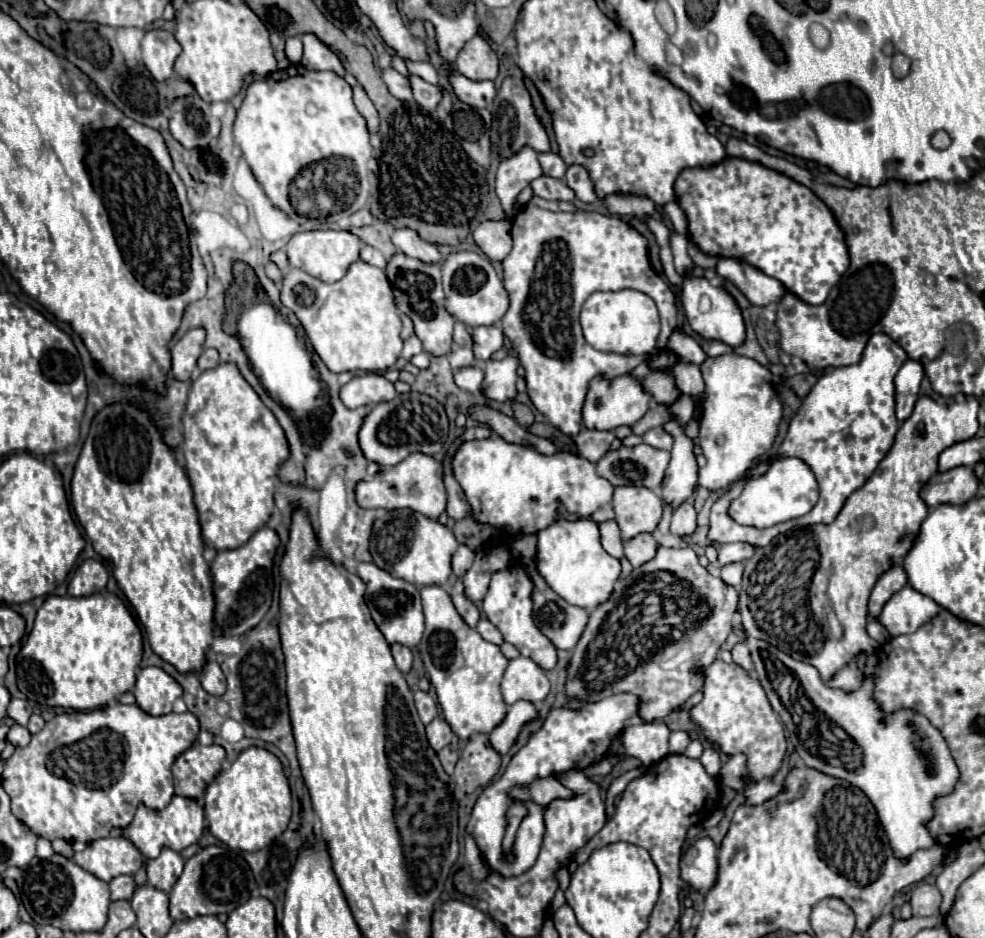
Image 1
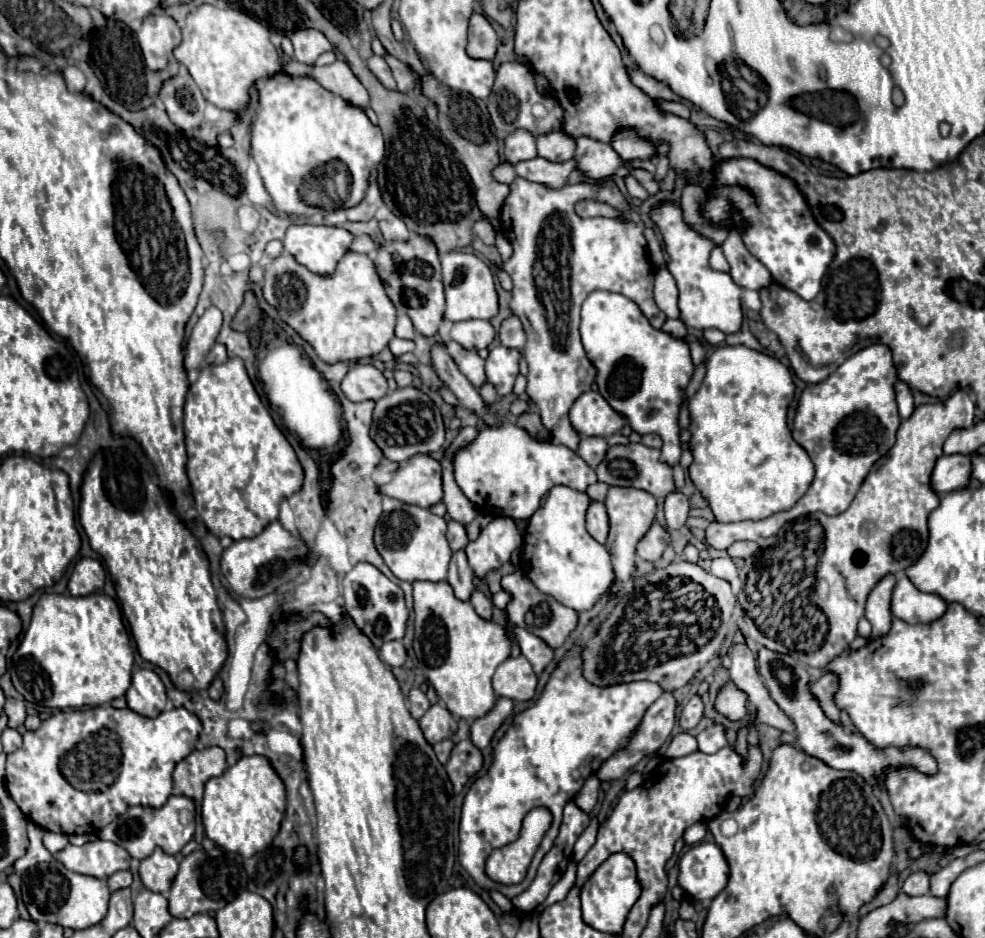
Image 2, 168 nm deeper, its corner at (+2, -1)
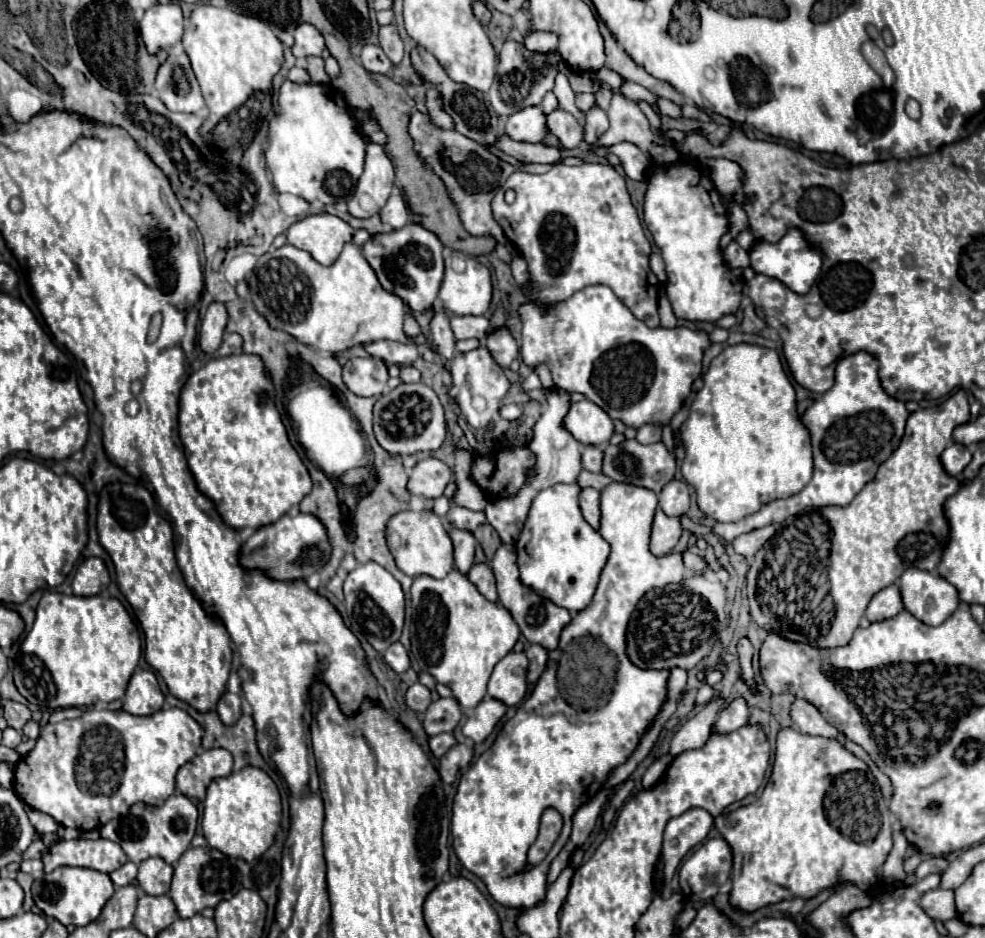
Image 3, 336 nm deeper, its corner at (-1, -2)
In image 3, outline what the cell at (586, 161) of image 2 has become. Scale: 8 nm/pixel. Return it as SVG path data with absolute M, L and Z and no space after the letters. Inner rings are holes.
M597 105L585 115L585 141L587 143L597 143L597 139L609 129L609 121L603 109Z

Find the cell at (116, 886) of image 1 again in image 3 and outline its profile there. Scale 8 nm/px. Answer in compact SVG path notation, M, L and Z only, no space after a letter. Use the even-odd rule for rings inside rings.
M127 861L125 865L121 865L117 871L113 871L111 875L111 881L117 885L117 887L123 887L123 885L131 885L137 877L137 865Z

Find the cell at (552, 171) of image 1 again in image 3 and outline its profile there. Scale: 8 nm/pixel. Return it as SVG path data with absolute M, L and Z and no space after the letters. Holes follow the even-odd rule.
M557 109L551 115L547 115L547 129L561 141L565 149L575 149L583 141L583 127L567 111Z

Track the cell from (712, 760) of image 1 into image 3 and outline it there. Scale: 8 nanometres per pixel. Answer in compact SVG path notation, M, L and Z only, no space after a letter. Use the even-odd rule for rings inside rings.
M735 699L727 709L723 709L717 719L715 719L715 725L713 725L713 733L719 733L719 735L727 735L727 733L733 733L735 729L743 727L747 723L747 715L749 715L749 707L743 699Z

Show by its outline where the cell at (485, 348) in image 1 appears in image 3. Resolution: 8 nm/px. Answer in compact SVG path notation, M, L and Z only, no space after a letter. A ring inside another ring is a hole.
M453 317L451 319L451 329L455 333L457 341L463 339L479 339L485 341L487 333L491 331L491 323L485 317Z

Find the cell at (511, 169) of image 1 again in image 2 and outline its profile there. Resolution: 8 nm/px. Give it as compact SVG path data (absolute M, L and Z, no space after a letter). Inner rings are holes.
M518 128L512 134L506 136L506 160L510 160L512 164L518 164L520 160L530 160L532 156L536 156L536 138L532 132Z

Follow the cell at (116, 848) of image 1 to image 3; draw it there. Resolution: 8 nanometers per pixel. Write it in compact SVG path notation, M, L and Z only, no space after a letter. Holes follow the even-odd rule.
M75 839L75 841L57 841L43 853L45 871L57 867L87 867L101 873L113 873L123 863L127 863L125 851L107 839Z

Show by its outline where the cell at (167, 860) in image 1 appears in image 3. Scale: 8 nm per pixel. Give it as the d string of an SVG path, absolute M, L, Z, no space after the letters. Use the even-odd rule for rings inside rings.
M149 857L139 865L137 881L147 895L167 895L173 877L173 867L161 857Z

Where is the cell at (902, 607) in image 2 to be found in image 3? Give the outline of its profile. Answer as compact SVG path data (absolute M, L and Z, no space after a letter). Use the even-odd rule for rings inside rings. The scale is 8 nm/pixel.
M907 569L899 577L903 607L925 625L941 625L959 605L957 589L937 573Z

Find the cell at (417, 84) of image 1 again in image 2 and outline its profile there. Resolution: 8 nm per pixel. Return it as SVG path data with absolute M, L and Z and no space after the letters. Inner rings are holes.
M384 54L384 60L388 62L388 66L390 66L392 74L394 74L394 80L396 80L400 92L406 92L408 88L414 88L414 86L416 86L414 74L412 74L412 70L410 70L406 64L402 64L400 60L396 60L396 58L390 56L390 54Z

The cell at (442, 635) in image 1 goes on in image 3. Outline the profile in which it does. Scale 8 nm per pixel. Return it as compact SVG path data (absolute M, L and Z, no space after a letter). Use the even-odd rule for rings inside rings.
M455 569L445 579L433 579L429 575L417 577L411 585L411 607L415 623L411 653L421 671L431 673L437 683L447 685L461 707L473 709L487 695L491 669L513 651L519 639L519 627L511 613L497 603L489 603L475 585Z

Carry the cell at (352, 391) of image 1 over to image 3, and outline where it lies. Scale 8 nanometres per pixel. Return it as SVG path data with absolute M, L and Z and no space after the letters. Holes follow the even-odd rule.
M377 357L349 359L343 367L343 383L359 397L381 395L387 387L387 367Z

